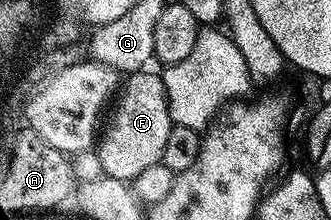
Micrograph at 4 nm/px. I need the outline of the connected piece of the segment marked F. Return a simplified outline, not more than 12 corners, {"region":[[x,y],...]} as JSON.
{"region":[[134,73],[97,152],[132,181],[162,160],[173,124],[162,78]]}

